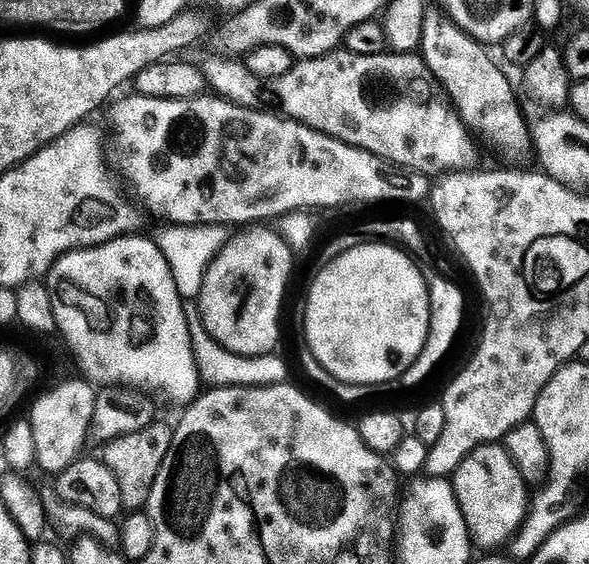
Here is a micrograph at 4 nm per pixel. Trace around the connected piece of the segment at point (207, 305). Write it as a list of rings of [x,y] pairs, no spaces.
[[[258,225],[253,229],[242,229],[238,236],[236,234],[230,237],[226,244],[223,245],[222,251],[219,251],[213,260],[211,260],[209,267],[206,270],[206,275],[203,277],[202,291],[199,293],[196,300],[196,306],[202,310],[202,323],[207,335],[216,340],[224,349],[228,349],[237,355],[244,357],[256,357],[257,355],[268,355],[277,352],[278,338],[282,335],[282,327],[278,322],[282,319],[282,302],[286,299],[286,286],[290,283],[290,270],[294,267],[294,259],[296,259],[295,252],[290,250],[289,244],[286,243],[284,238],[277,230],[265,231],[265,226]]]

